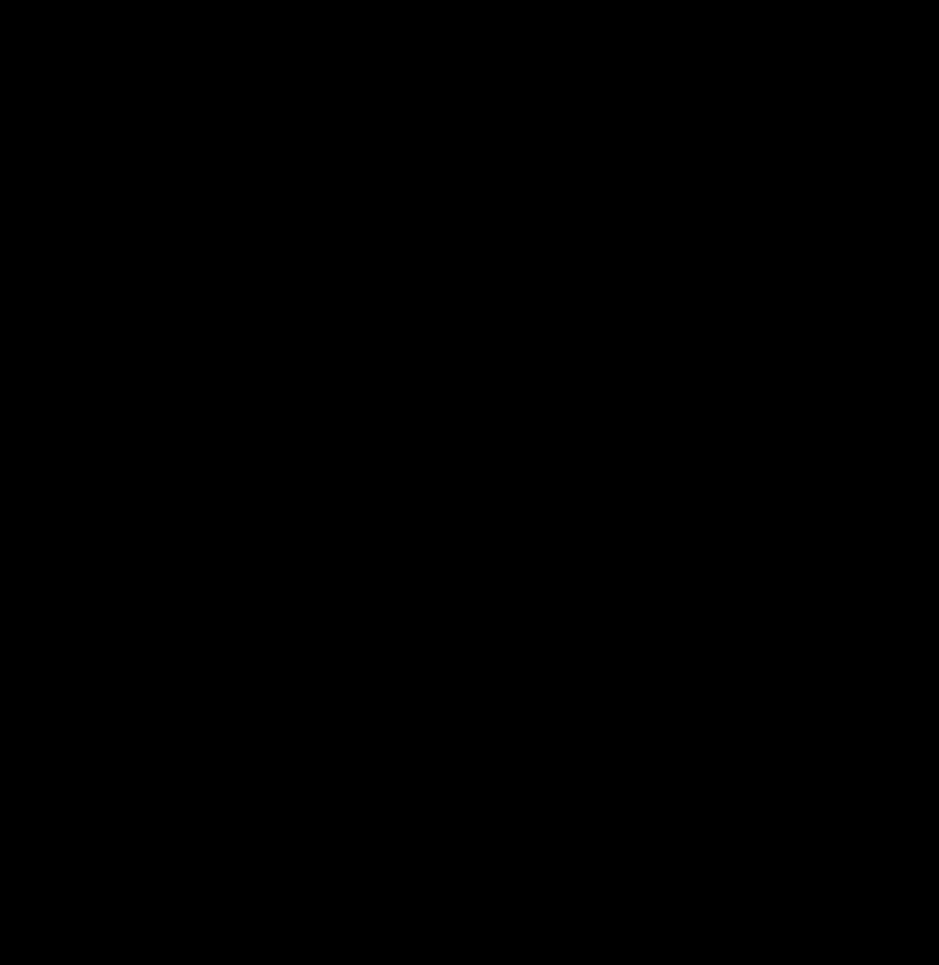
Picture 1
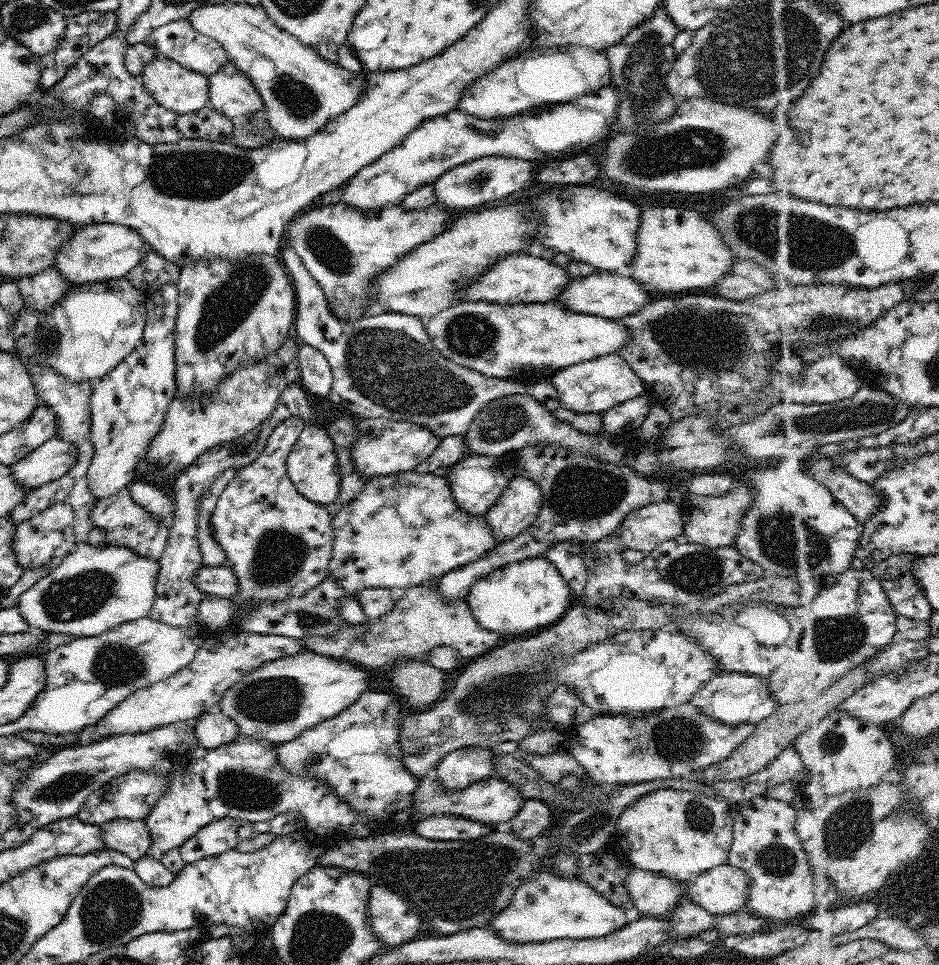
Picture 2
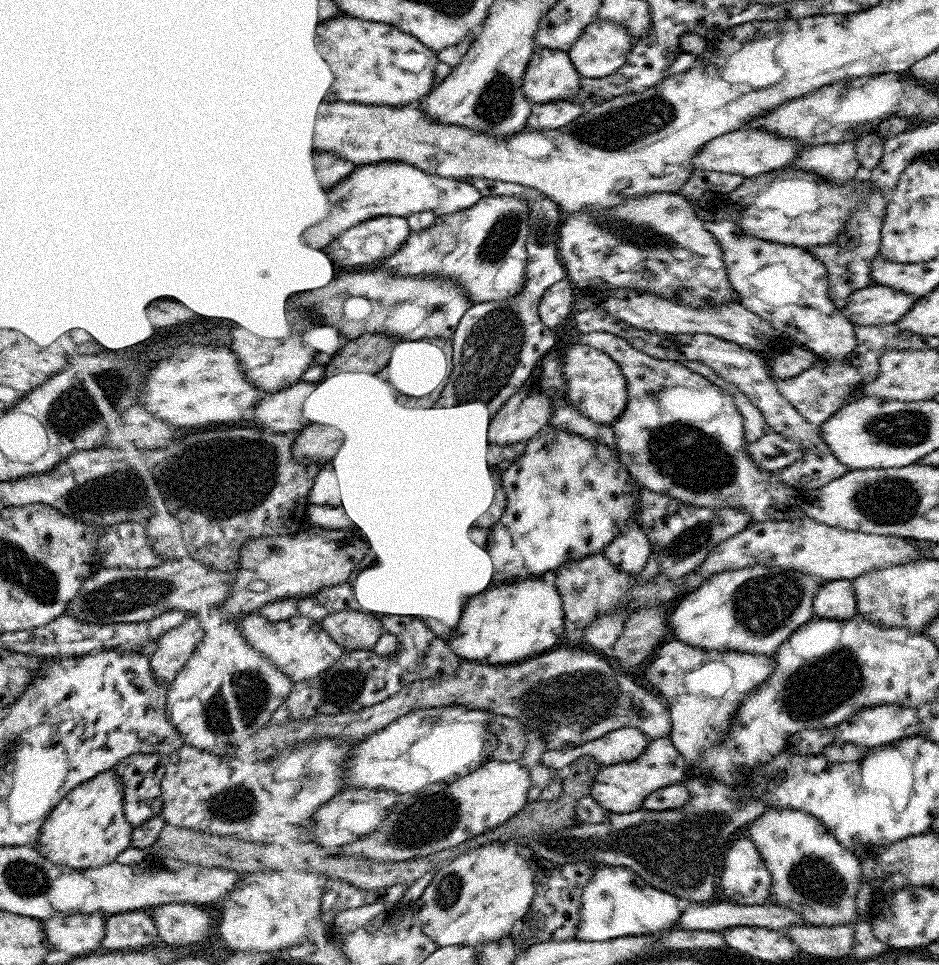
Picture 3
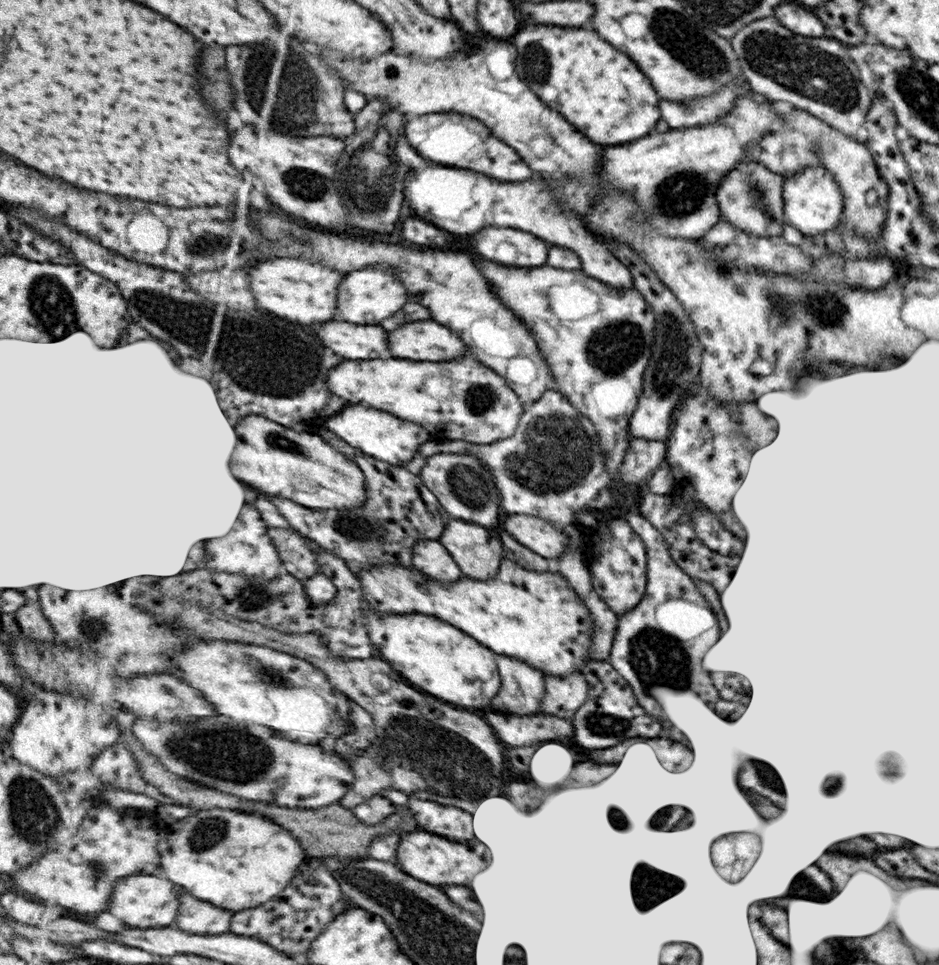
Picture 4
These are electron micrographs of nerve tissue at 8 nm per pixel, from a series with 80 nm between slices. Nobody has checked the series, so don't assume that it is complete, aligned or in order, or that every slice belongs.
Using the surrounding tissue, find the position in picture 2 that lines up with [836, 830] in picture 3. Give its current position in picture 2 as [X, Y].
[283, 902]

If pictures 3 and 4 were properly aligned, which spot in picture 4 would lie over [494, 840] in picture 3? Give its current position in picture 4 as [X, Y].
[284, 819]

